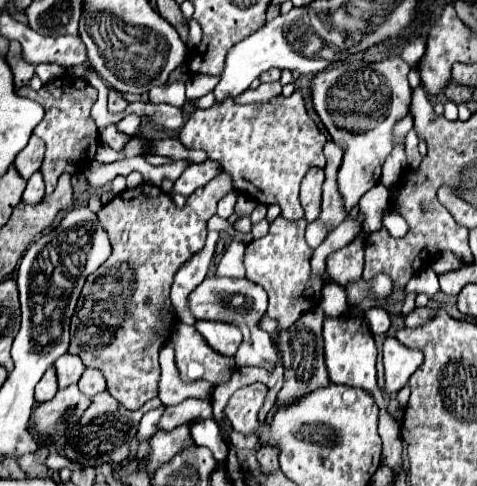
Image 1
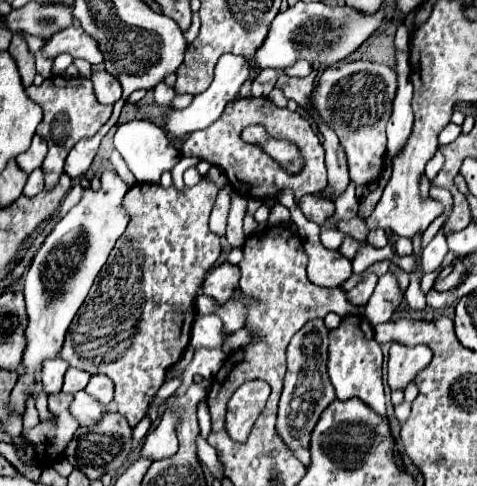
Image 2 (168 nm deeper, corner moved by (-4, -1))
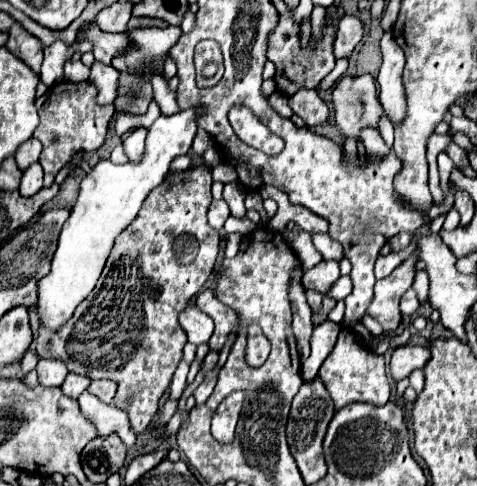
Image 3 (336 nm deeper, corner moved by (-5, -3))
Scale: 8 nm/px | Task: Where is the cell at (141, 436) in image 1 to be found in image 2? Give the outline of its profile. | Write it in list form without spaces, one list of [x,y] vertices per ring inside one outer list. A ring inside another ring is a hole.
[[[195,350],[193,360],[189,362],[189,366],[183,372],[183,382],[175,391],[175,395],[184,394],[187,391],[187,386],[193,384],[193,376],[201,374],[203,378],[213,378],[219,368],[225,362],[225,354],[221,350]]]

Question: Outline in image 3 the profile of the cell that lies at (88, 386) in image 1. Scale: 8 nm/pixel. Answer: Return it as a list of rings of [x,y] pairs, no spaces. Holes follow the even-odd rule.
[[[92,380],[92,384],[88,386],[88,392],[98,396],[106,404],[112,404],[114,394],[116,394],[116,382],[112,382],[112,380]]]

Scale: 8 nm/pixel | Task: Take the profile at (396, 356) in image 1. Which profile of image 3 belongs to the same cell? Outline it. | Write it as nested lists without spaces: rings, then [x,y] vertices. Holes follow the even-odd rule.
[[[418,344],[398,346],[390,360],[390,374],[398,382],[410,376],[410,372],[414,372],[416,368],[422,368],[428,360],[430,360],[430,350],[426,346],[418,346]]]

